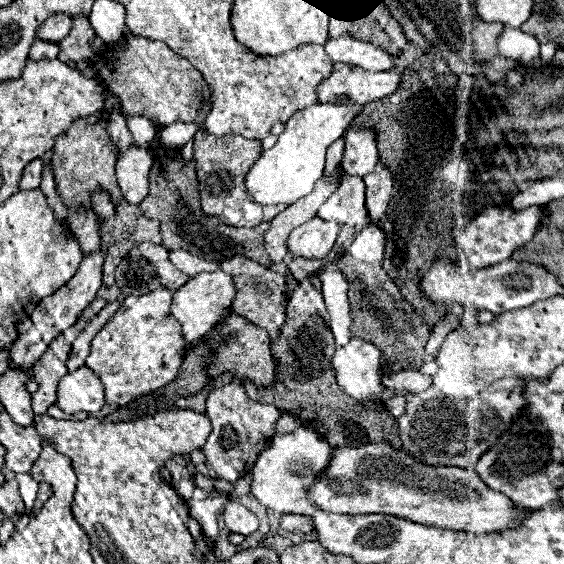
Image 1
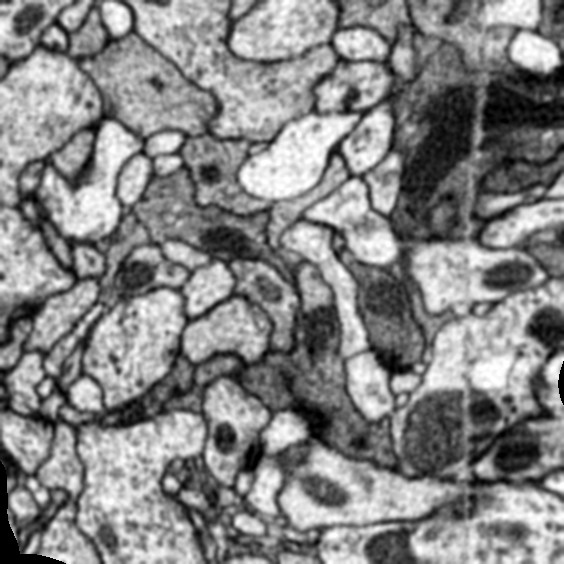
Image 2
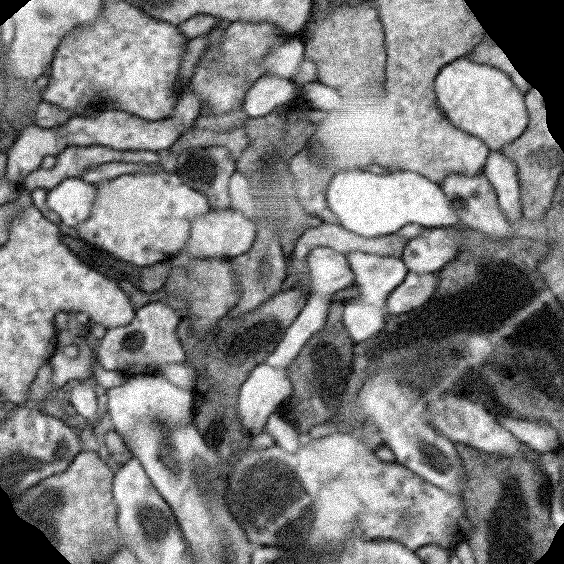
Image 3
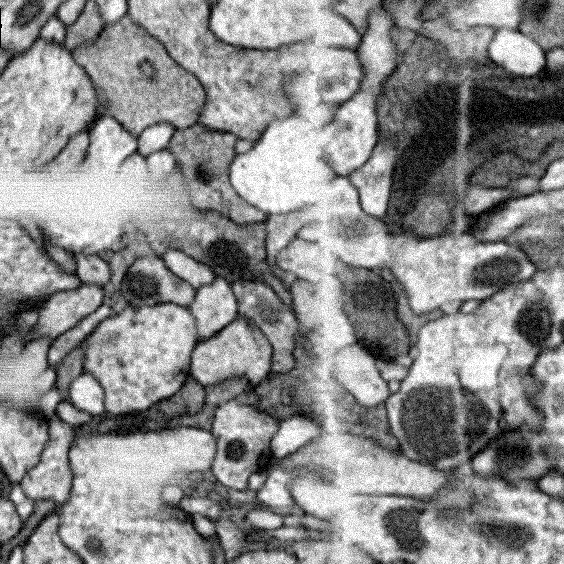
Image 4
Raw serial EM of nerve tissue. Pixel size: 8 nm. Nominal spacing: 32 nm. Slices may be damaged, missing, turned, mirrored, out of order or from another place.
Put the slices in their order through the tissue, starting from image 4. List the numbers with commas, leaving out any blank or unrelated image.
4, 2, 3, 1

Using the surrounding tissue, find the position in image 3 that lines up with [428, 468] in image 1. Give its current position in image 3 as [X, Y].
[229, 513]

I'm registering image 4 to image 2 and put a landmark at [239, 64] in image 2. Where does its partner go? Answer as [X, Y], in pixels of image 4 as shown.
[218, 46]

